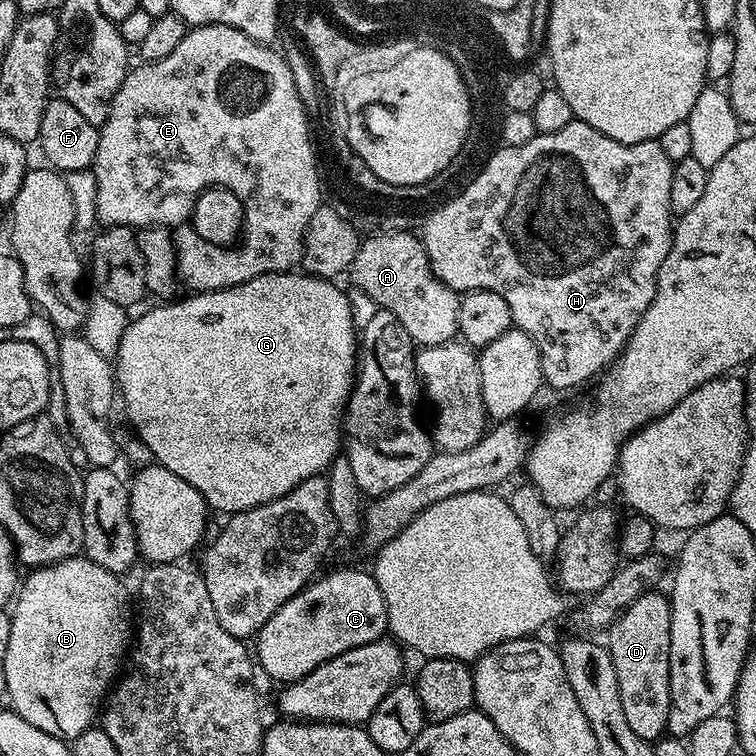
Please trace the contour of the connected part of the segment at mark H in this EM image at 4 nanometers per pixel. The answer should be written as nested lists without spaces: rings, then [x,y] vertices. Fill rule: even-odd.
[[[575,118],[570,126],[562,126],[562,130],[554,130],[554,134],[538,134],[526,142],[526,146],[513,148],[497,147],[497,152],[484,164],[484,169],[465,186],[457,191],[460,199],[460,224],[442,224],[428,230],[428,249],[432,252],[431,263],[434,274],[458,294],[473,292],[481,288],[494,294],[502,294],[506,298],[506,306],[510,306],[510,314],[515,327],[522,329],[536,343],[540,351],[544,384],[552,388],[576,388],[587,380],[593,380],[607,369],[608,365],[624,351],[633,330],[640,319],[646,314],[650,302],[656,293],[656,276],[660,272],[662,262],[666,262],[666,254],[670,254],[672,234],[674,231],[674,213],[670,206],[670,178],[672,177],[673,161],[666,158],[659,140],[647,140],[637,144],[614,142],[614,138],[606,138],[594,126]],[[536,152],[536,186],[520,186],[520,172],[526,162]],[[516,186],[516,198],[520,202],[508,202],[512,190]]]

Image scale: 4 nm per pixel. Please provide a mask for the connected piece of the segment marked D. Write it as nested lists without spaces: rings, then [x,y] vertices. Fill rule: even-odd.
[[[660,590],[643,592],[607,629],[606,647],[618,674],[626,723],[638,738],[655,742],[665,735],[670,718],[670,622],[672,605]]]

